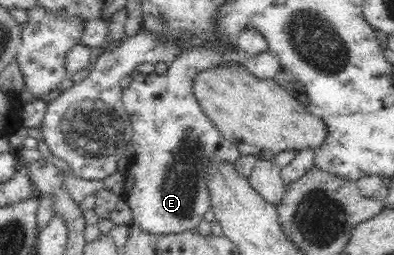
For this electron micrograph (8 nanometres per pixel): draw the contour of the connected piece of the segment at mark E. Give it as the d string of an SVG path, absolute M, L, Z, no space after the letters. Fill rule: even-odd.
M237 44L199 45L180 53L168 67L166 76L152 74L133 75L132 81L123 88L121 100L126 113L131 119L133 136L131 144L133 154L124 170L124 188L122 198L127 202L132 212L132 225L138 225L144 233L161 235L162 233L179 233L186 230L196 230L204 219L204 214L211 207L210 189L208 189L208 170L218 161L235 163L241 156L240 151L222 136L213 123L202 111L197 99L193 96L193 79L204 70L240 62L240 52Z

